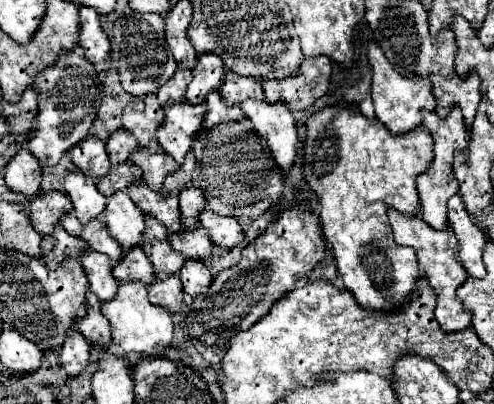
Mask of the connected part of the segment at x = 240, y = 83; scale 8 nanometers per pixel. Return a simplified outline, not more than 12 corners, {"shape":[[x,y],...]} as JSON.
{"shape":[[224,70],[220,96],[226,104],[242,98],[264,100],[256,78]]}

